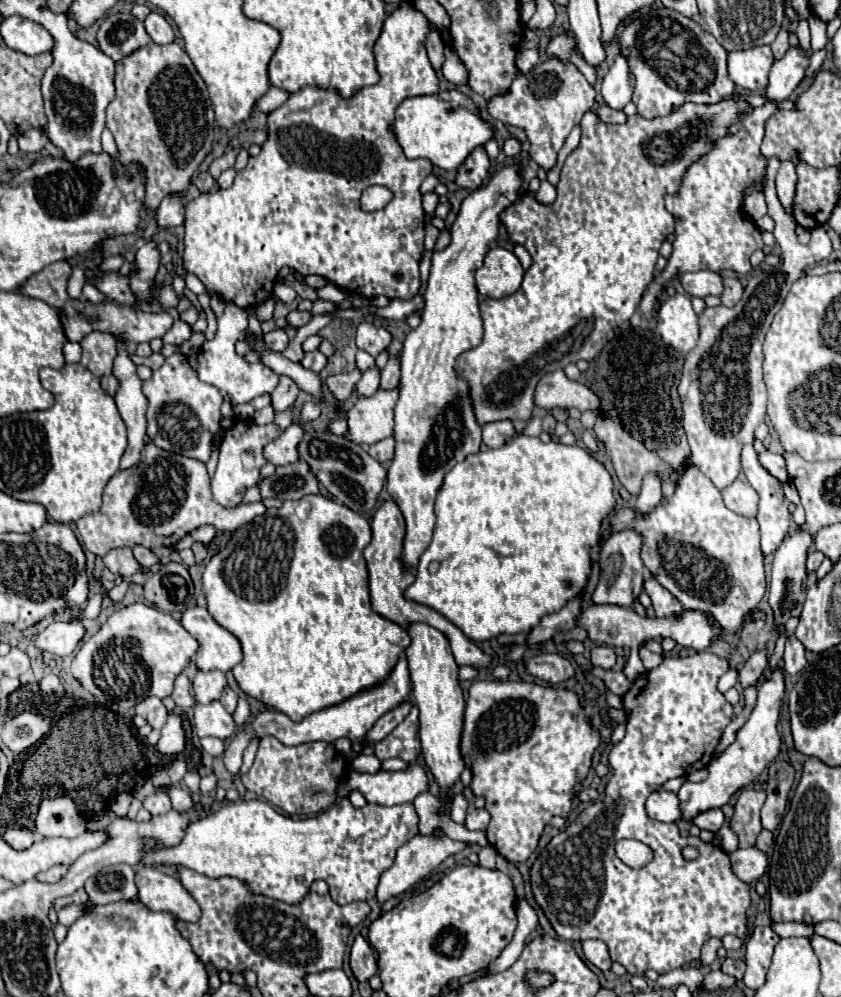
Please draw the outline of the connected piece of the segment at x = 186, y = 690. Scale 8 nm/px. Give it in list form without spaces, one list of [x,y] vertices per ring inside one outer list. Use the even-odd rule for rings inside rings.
[[[180,674],[174,682],[174,692],[172,692],[172,700],[176,702],[176,706],[180,708],[192,708],[196,702],[194,702],[194,696],[192,696],[192,682],[188,680],[186,674]]]

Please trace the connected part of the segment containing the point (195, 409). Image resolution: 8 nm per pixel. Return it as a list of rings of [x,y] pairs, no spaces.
[[[182,352],[168,356],[164,364],[154,370],[152,378],[142,382],[142,390],[148,400],[146,432],[150,440],[166,452],[208,462],[212,452],[212,438],[218,432],[222,420],[222,394],[214,386],[198,380],[196,370],[186,362],[186,356]]]

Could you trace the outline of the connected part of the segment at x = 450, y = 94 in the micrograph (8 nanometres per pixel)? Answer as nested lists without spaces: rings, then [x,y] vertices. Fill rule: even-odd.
[[[446,90],[432,96],[406,98],[396,110],[394,134],[406,158],[428,158],[444,170],[458,170],[468,154],[494,138],[494,126],[486,122],[478,106],[458,90]]]

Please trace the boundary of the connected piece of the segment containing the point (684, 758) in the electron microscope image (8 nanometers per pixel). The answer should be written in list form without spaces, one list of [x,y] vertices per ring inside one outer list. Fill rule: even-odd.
[[[696,652],[694,656],[686,656],[686,658],[668,658],[668,656],[666,656],[658,668],[654,668],[654,670],[642,674],[640,678],[636,678],[636,680],[632,682],[628,694],[622,696],[622,706],[624,706],[624,712],[626,712],[626,716],[628,716],[628,718],[626,718],[626,736],[622,738],[622,742],[614,744],[614,748],[612,748],[610,754],[608,754],[608,764],[610,764],[610,768],[612,768],[614,774],[612,774],[610,780],[606,782],[604,796],[602,796],[600,800],[596,800],[594,804],[590,804],[588,808],[584,808],[584,810],[580,812],[580,816],[578,816],[564,832],[556,834],[556,836],[548,842],[548,846],[540,852],[540,856],[536,858],[536,862],[530,866],[530,884],[532,884],[534,898],[536,898],[538,906],[544,910],[544,914],[546,914],[548,922],[552,924],[554,932],[556,932],[560,938],[570,940],[570,942],[572,942],[572,940],[580,940],[580,942],[582,942],[582,940],[588,940],[588,938],[602,940],[602,942],[608,946],[612,960],[614,960],[614,962],[620,962],[632,976],[642,976],[644,970],[648,970],[648,968],[654,968],[658,974],[666,974],[666,972],[670,972],[670,970],[674,970],[674,968],[680,968],[680,966],[684,966],[684,964],[688,964],[688,962],[694,962],[694,960],[700,958],[700,948],[702,948],[702,944],[704,944],[708,938],[712,938],[712,936],[714,936],[714,938],[724,938],[726,934],[734,934],[734,936],[738,936],[738,938],[746,938],[746,930],[748,930],[748,926],[746,926],[746,924],[748,924],[748,920],[746,920],[746,908],[750,906],[750,886],[744,884],[744,882],[740,882],[740,880],[734,876],[734,872],[732,872],[732,868],[730,868],[730,858],[728,858],[728,854],[726,854],[722,848],[714,846],[714,844],[702,842],[700,838],[694,838],[694,836],[684,838],[684,836],[680,836],[680,830],[678,830],[676,824],[656,822],[656,820],[648,818],[648,814],[646,814],[646,810],[644,810],[646,798],[648,798],[654,790],[658,790],[666,780],[676,778],[676,776],[688,776],[692,770],[700,770],[700,768],[708,766],[708,762],[712,760],[714,748],[716,748],[716,744],[718,744],[718,740],[720,740],[724,728],[730,724],[730,720],[732,720],[732,716],[734,716],[734,714],[732,714],[732,704],[726,702],[726,698],[720,694],[720,690],[718,690],[718,686],[716,686],[718,680],[720,680],[720,676],[722,676],[726,670],[730,670],[730,664],[728,664],[726,658],[720,658],[720,656],[712,654],[712,652]],[[622,838],[636,838],[636,840],[648,844],[648,846],[652,848],[652,852],[654,852],[652,862],[650,862],[648,866],[644,866],[644,868],[638,868],[638,870],[626,866],[626,864],[616,856],[616,852],[614,852],[614,844],[616,844],[618,840],[622,840]],[[684,846],[694,846],[694,848],[698,850],[698,858],[696,858],[696,860],[686,860],[686,858],[682,856],[682,848],[684,848]]]

